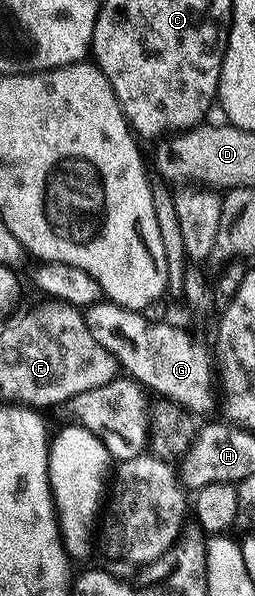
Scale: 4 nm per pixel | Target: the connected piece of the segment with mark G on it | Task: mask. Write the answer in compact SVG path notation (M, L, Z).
M100 301L95 303L93 306L88 307L84 310L83 313L84 319L86 321L86 327L89 329L90 333L93 334L93 337L96 338L97 343L99 345L104 346L106 351L114 356L116 360L116 364L122 369L122 367L126 370L124 371L130 378L134 379L135 382L139 383L140 386L143 386L146 390L150 392L157 392L157 395L160 398L165 398L170 400L173 403L178 404L184 410L191 412L192 414L198 415L197 413L207 413L209 412L215 405L215 383L217 387L217 377L213 375L213 365L215 366L214 356L211 355L208 349L197 339L195 339L191 335L191 331L188 328L171 326L168 323L155 323L149 322L145 320L142 312L137 312L133 310L127 310L124 307L118 306L115 303L110 301Z

